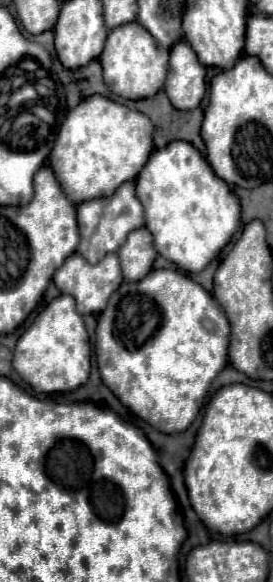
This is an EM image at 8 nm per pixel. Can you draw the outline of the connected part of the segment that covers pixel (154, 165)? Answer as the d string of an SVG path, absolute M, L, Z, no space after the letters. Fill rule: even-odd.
M170 142L166 148L154 150L148 164L136 178L136 192L144 204L146 228L154 238L156 252L166 260L176 262L176 266L186 272L202 272L230 242L232 234L240 226L240 200L228 184L212 172L206 158L188 142Z

